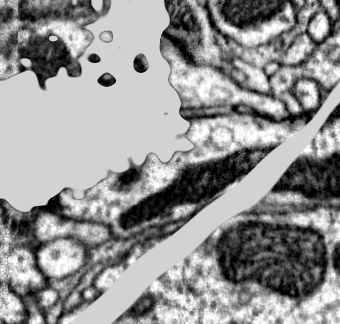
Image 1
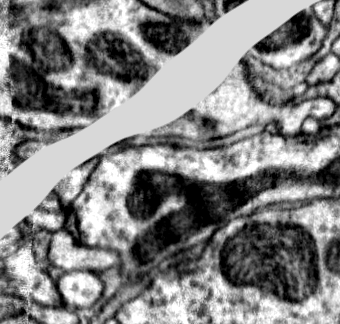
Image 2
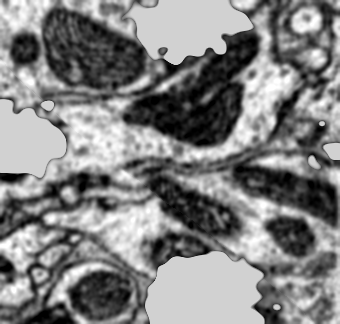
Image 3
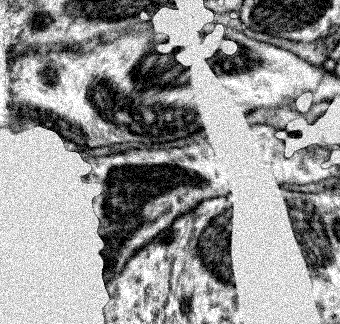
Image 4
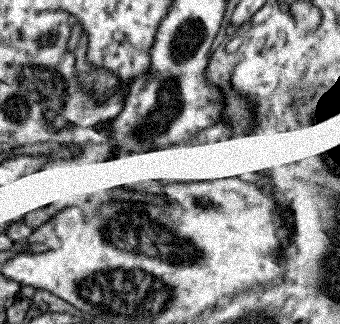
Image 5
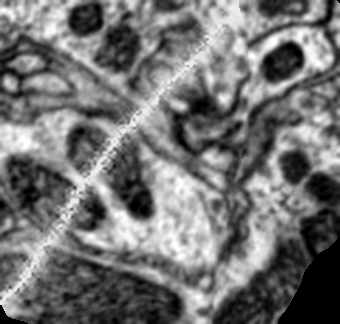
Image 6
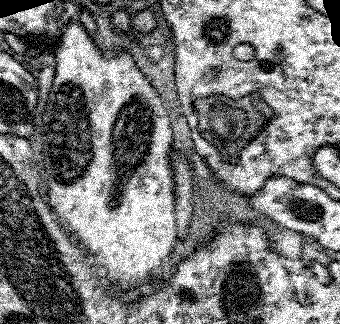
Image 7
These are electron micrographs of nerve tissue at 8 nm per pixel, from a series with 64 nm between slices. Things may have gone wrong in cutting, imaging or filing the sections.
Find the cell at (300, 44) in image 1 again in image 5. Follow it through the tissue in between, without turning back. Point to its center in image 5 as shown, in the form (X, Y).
(16, 311)

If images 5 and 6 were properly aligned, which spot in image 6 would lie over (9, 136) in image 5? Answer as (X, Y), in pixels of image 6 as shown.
(59, 39)

